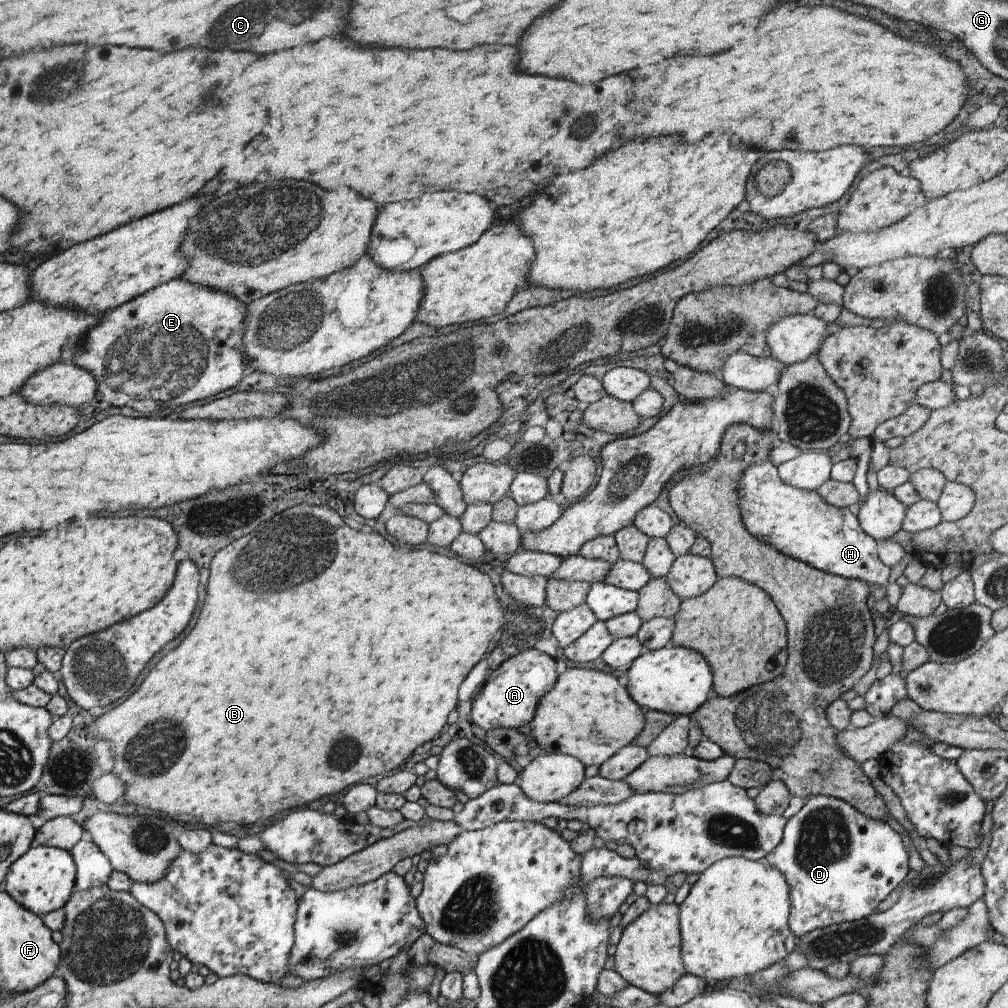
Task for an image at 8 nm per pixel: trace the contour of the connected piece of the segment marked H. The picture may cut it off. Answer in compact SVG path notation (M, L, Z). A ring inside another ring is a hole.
M769 460L750 464L738 476L737 508L744 529L785 556L823 572L886 586L889 567L877 556L877 541L863 532L848 507L827 504L817 491L783 482Z

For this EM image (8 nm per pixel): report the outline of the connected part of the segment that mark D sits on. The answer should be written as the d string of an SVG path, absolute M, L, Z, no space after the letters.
M815 795L806 800L800 810L785 821L779 844L764 858L767 864L777 868L788 884L788 927L794 938L813 929L871 915L877 904L906 878L910 870L901 838L887 823L861 814L844 800L829 795Z

